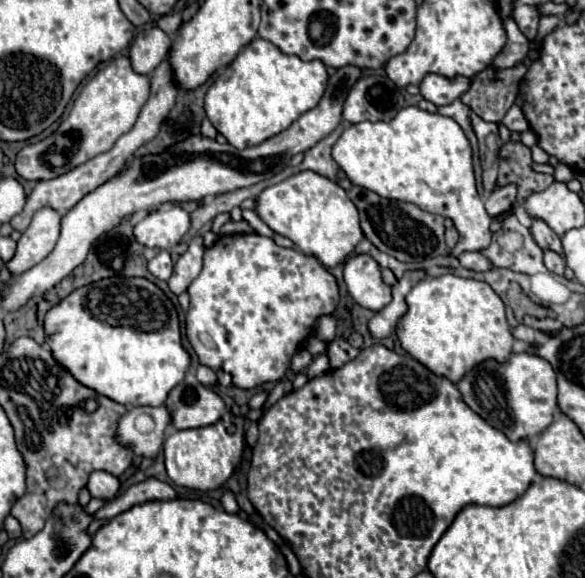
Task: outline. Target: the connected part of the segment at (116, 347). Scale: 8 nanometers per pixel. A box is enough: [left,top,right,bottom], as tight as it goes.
[45,277,191,405]

